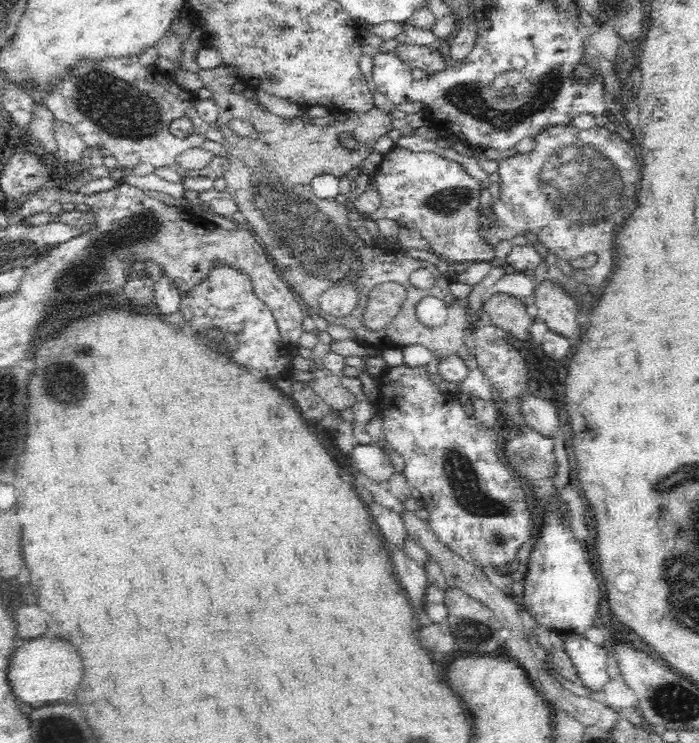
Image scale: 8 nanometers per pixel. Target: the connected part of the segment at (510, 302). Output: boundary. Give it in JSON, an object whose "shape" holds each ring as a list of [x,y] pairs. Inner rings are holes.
{"shape":[[[491,291],[483,306],[492,323],[505,332],[510,332],[520,340],[532,338],[530,327],[538,325],[538,320],[528,313],[524,298]]]}

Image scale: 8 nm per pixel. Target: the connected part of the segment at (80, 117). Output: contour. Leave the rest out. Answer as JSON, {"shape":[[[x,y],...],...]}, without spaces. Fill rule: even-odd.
{"shape":[[[138,53],[80,57],[61,73],[48,77],[41,93],[42,102],[54,117],[72,124],[86,145],[94,149],[103,147],[104,156],[117,158],[118,174],[140,163],[154,168],[168,166],[182,178],[202,177],[214,181],[231,171],[223,159],[214,160],[200,170],[187,170],[178,163],[182,152],[202,147],[210,124],[196,110],[198,95],[178,86],[171,68],[161,61],[144,64]],[[176,120],[190,120],[190,134],[176,136],[172,132]]]}

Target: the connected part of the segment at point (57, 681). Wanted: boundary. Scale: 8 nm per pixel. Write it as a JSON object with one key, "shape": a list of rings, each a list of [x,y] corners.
{"shape":[[[40,635],[31,639],[19,641],[10,658],[6,678],[16,696],[16,700],[38,706],[52,706],[58,702],[74,700],[74,690],[82,678],[82,664],[76,646],[60,636]]]}

